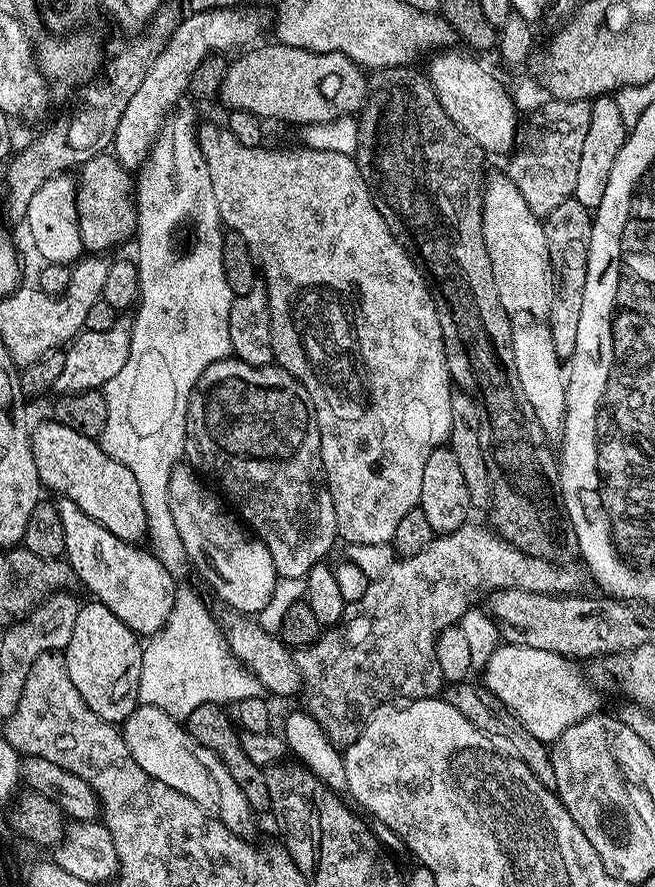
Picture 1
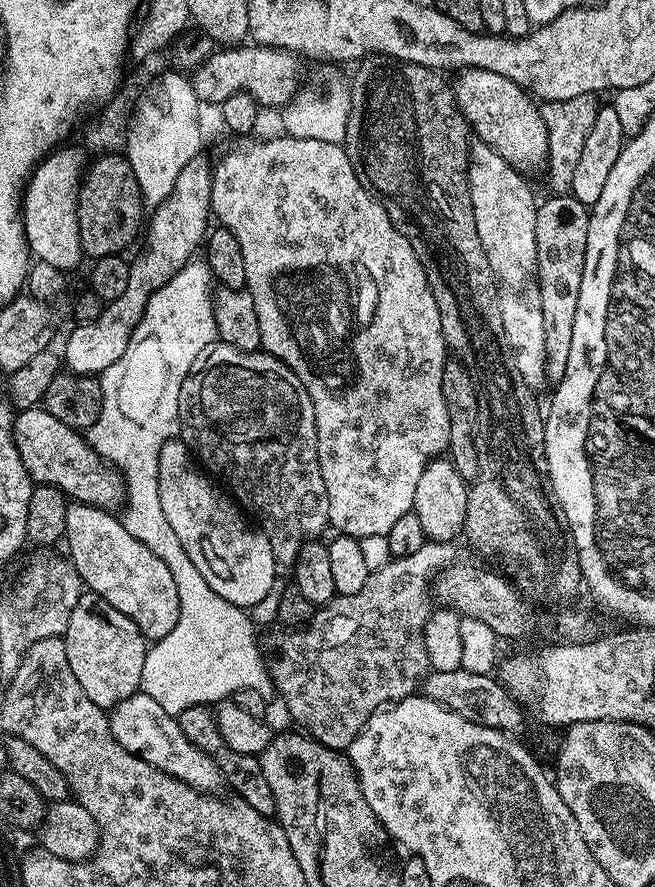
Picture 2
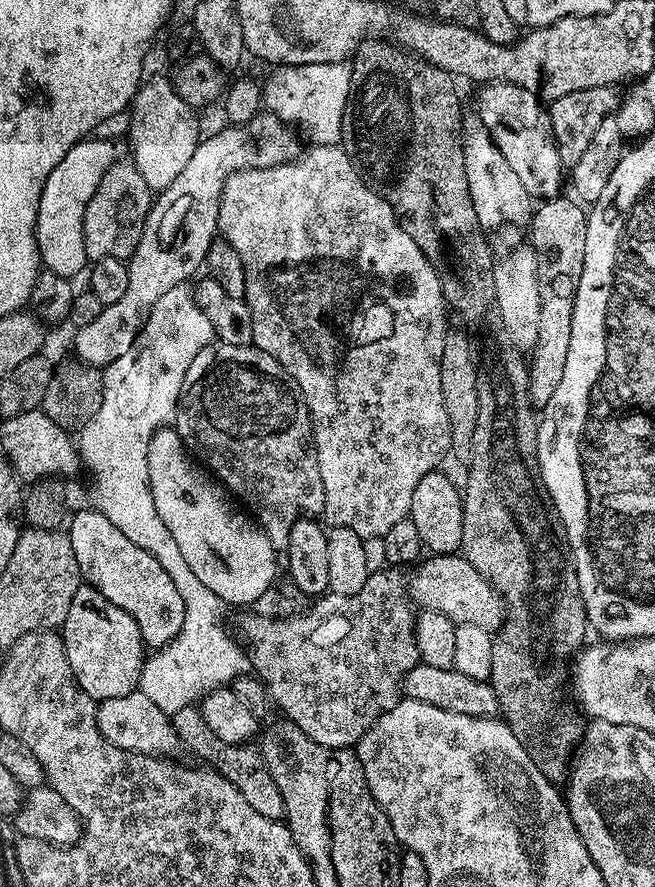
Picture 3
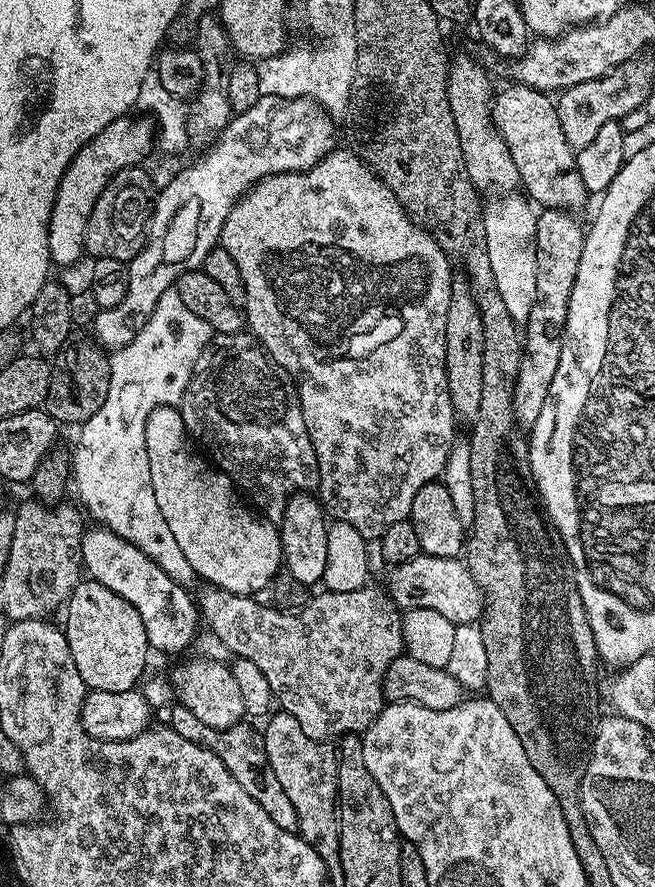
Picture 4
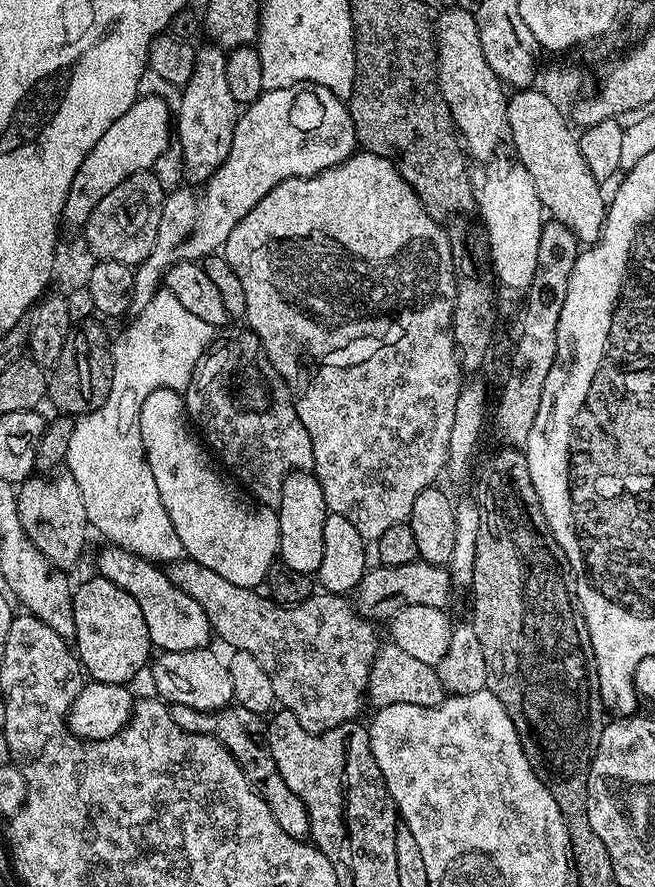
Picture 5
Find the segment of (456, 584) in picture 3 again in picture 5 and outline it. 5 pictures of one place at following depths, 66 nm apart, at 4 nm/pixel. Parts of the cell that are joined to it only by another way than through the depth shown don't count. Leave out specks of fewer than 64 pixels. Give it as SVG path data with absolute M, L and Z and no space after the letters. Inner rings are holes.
M418 559L406 566L369 568L354 593L354 607L360 615L373 622L388 622L408 606L432 606L447 609L454 587L449 569Z

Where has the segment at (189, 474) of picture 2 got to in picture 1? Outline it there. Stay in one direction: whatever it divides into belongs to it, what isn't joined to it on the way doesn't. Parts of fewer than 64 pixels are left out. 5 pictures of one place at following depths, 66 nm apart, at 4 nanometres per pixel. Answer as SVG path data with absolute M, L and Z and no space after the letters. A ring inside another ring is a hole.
M177 466L172 469L168 497L170 514L174 514L174 526L178 526L178 534L182 538L185 551L188 552L188 560L200 567L201 574L212 583L213 590L225 600L223 603L227 607L235 608L243 614L259 614L266 602L270 602L270 594L274 594L278 579L274 570L274 558L270 558L270 550L266 550L262 541L251 535L249 529L231 511L220 512L221 497L211 487L204 488L205 481L195 471L192 473L184 467Z

